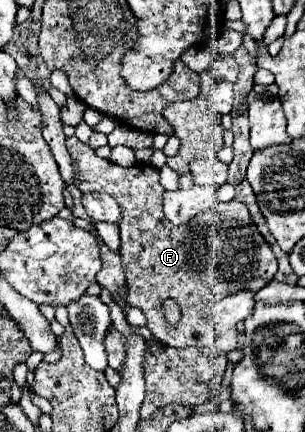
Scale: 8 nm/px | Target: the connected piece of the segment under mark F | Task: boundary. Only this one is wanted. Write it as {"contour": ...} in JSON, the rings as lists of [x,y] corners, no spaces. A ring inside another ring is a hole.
{"contour":[[[66,138],[66,146],[74,162],[80,166],[80,182],[76,182],[76,186],[82,192],[106,192],[114,196],[122,210],[122,220],[118,226],[122,236],[120,256],[128,288],[126,302],[144,310],[148,328],[160,342],[174,348],[200,346],[200,338],[208,332],[202,318],[202,310],[208,304],[208,294],[210,302],[218,302],[224,296],[242,290],[258,292],[274,278],[278,262],[260,232],[256,238],[238,236],[240,232],[248,234],[248,228],[252,228],[250,224],[224,224],[216,218],[196,216],[190,222],[176,226],[166,220],[162,212],[164,188],[160,186],[158,168],[152,164],[122,168],[110,160],[98,158],[94,148],[78,138]],[[166,298],[174,298],[182,310],[182,318],[174,328],[164,326],[162,302]]]}

